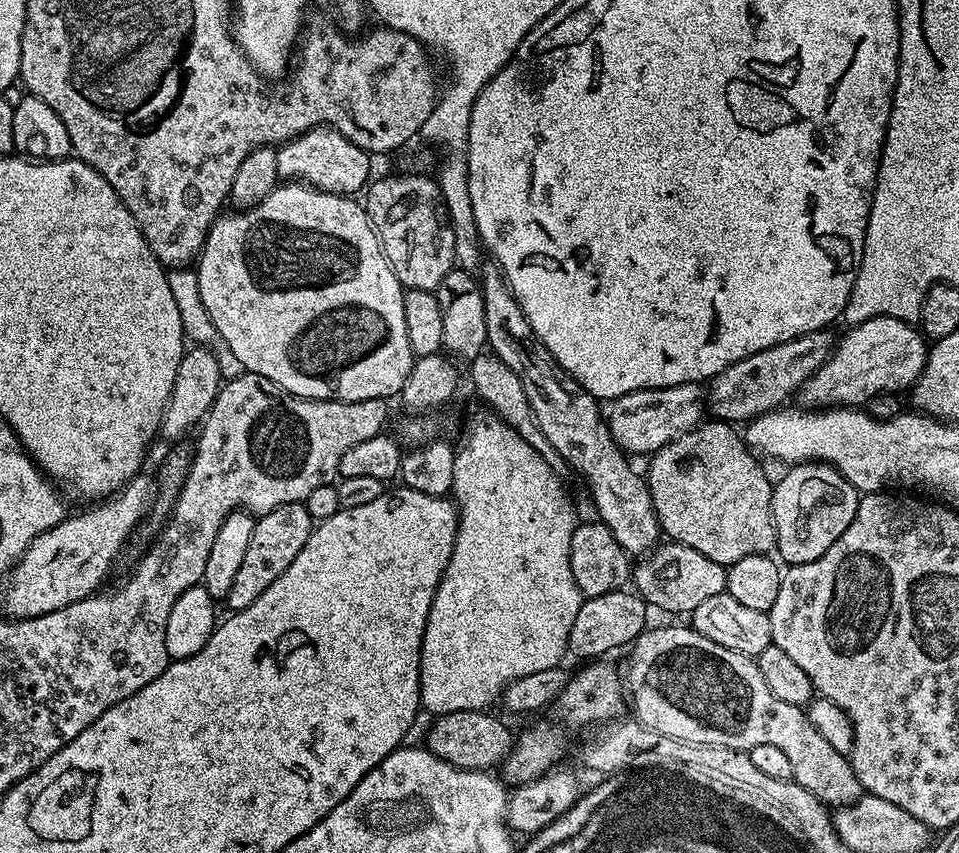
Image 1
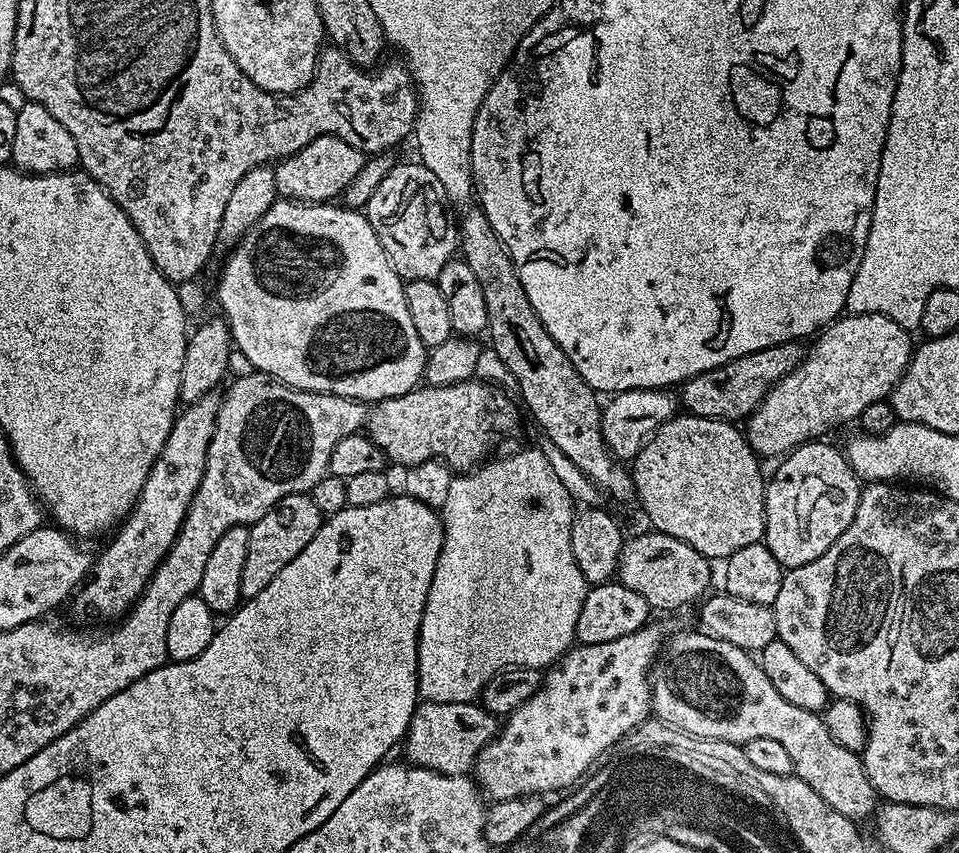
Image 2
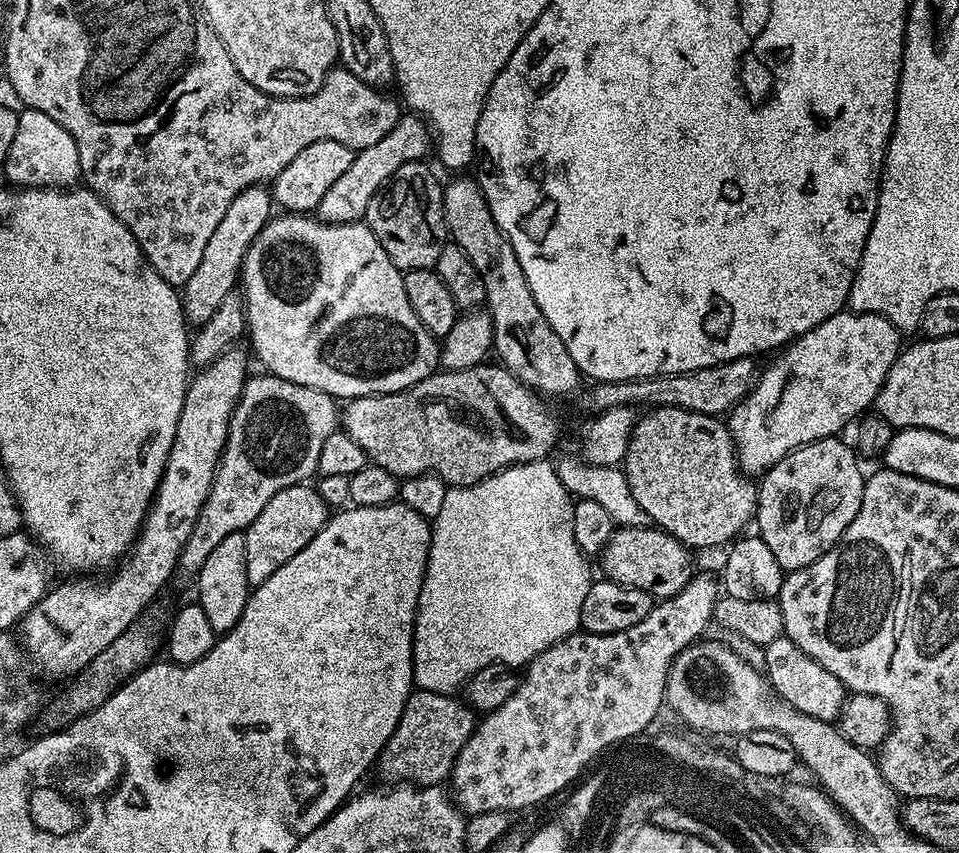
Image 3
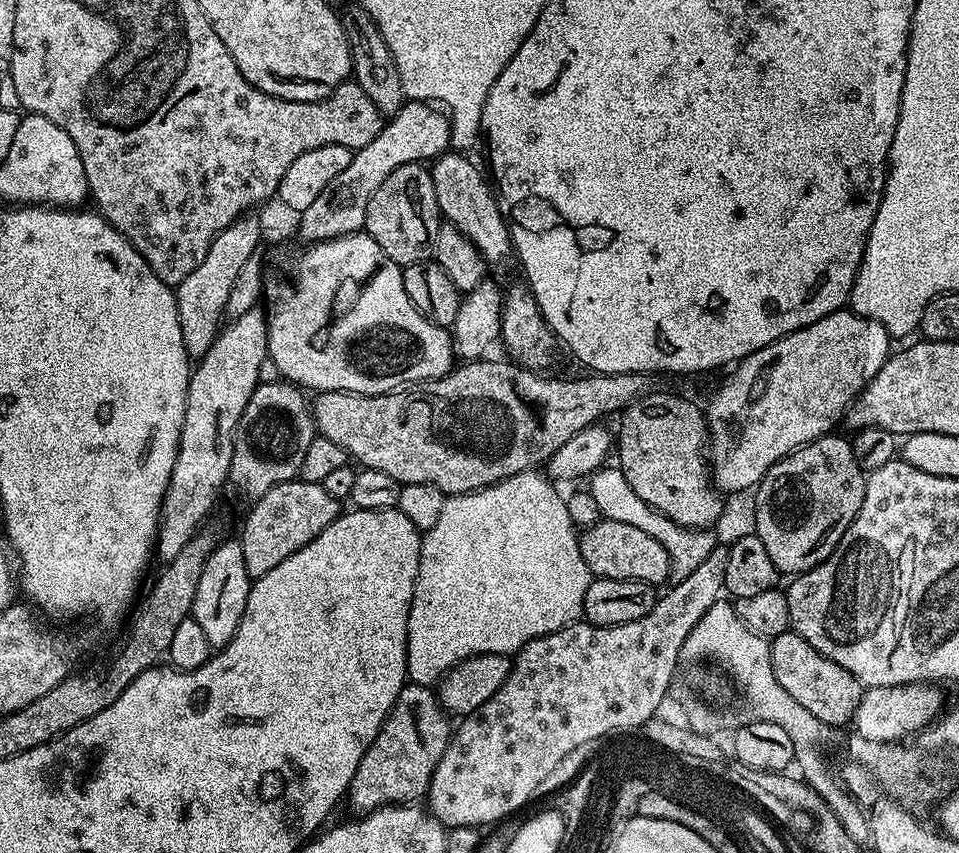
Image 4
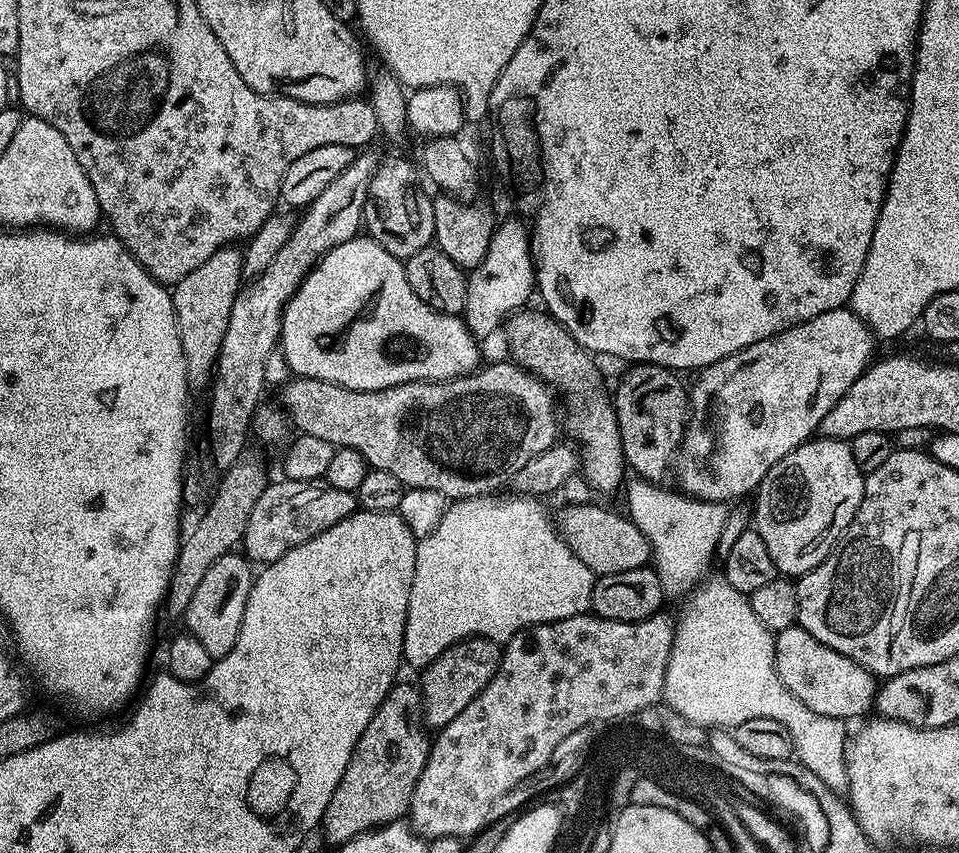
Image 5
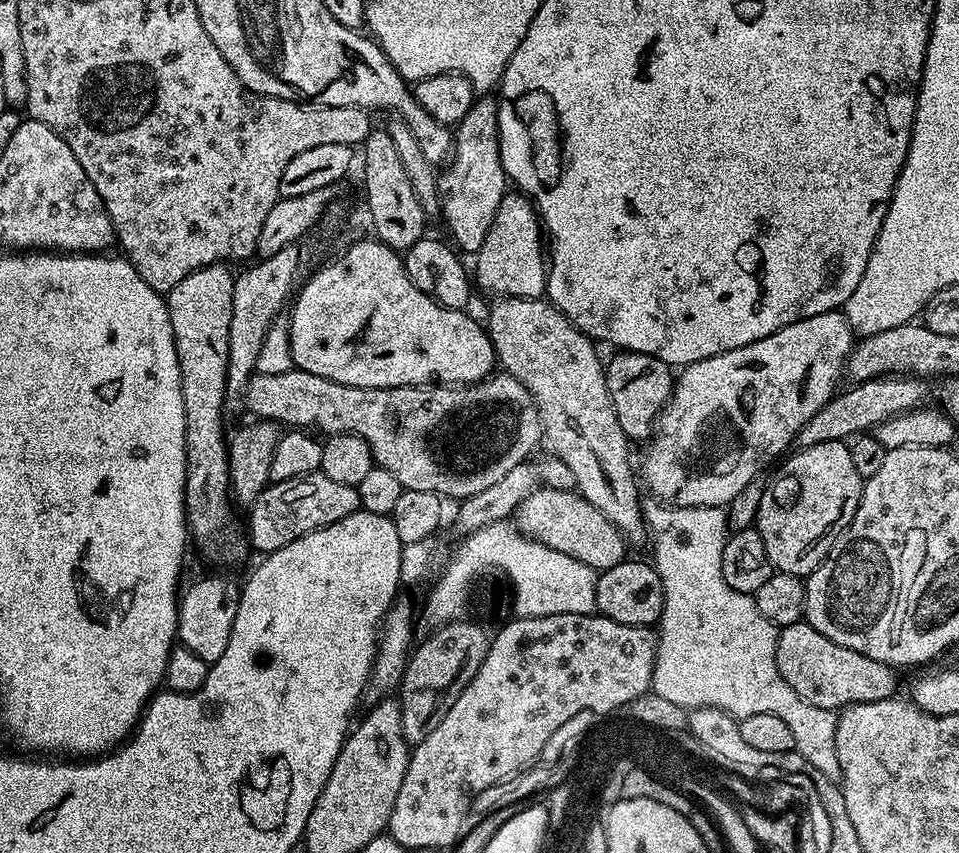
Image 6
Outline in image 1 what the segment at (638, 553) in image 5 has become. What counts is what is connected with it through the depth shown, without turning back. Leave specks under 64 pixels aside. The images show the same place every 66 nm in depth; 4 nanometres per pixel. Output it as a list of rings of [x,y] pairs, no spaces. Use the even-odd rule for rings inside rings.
[[[661,543],[637,564],[640,565],[637,568],[635,565],[630,572],[631,583],[636,583],[635,591],[653,609],[691,614],[701,602],[706,602],[706,598],[714,598],[714,594],[722,594],[726,590],[728,574],[725,565],[710,562],[706,554],[698,554],[698,550],[690,550],[690,546],[685,544]]]

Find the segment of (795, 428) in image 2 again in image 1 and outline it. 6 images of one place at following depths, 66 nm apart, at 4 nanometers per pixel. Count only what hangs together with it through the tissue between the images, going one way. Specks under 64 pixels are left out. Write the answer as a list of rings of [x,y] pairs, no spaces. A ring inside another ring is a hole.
[[[871,316],[866,322],[849,327],[844,337],[835,341],[828,361],[804,383],[800,389],[799,399],[809,409],[819,410],[833,406],[864,406],[868,400],[884,393],[899,393],[899,388],[911,389],[926,366],[929,345],[919,327],[909,321],[890,318],[889,316]]]

